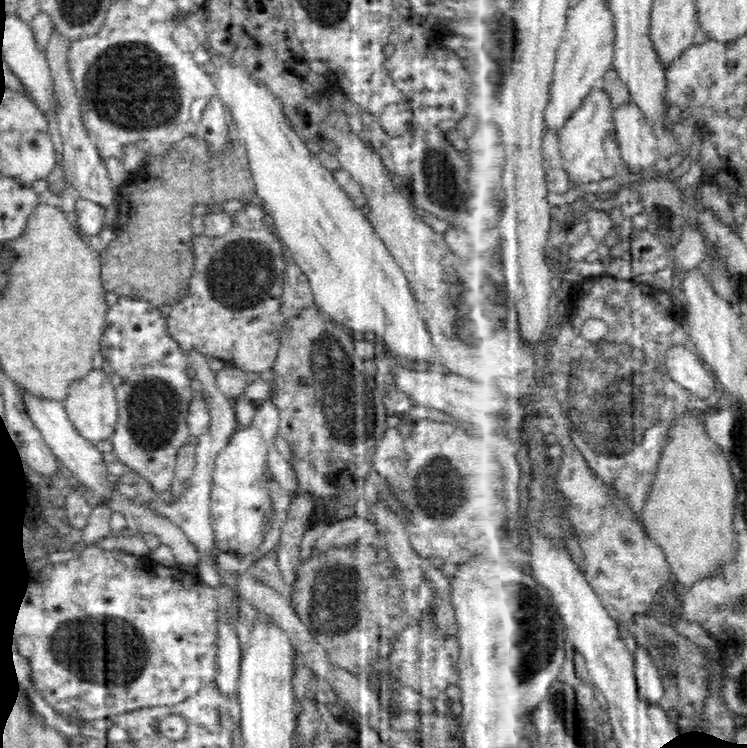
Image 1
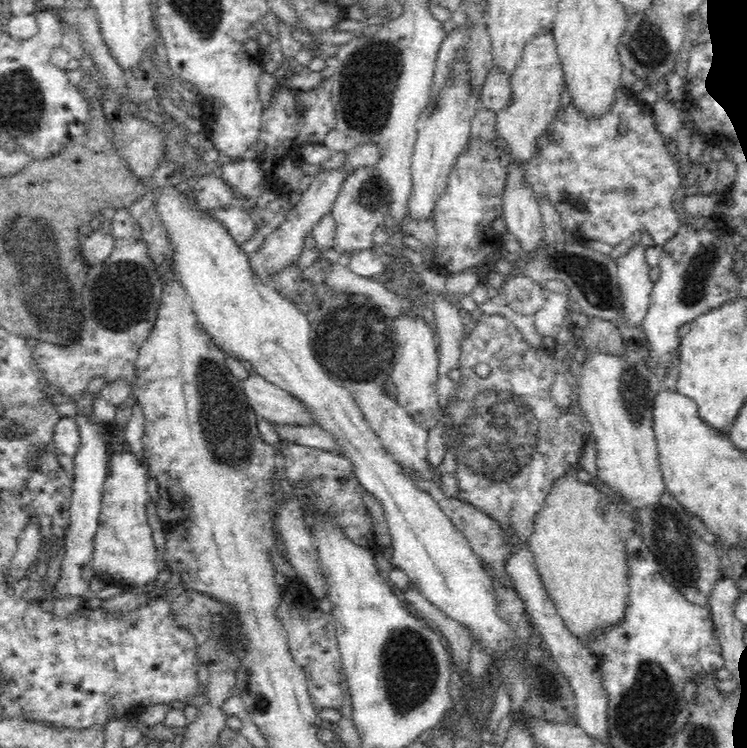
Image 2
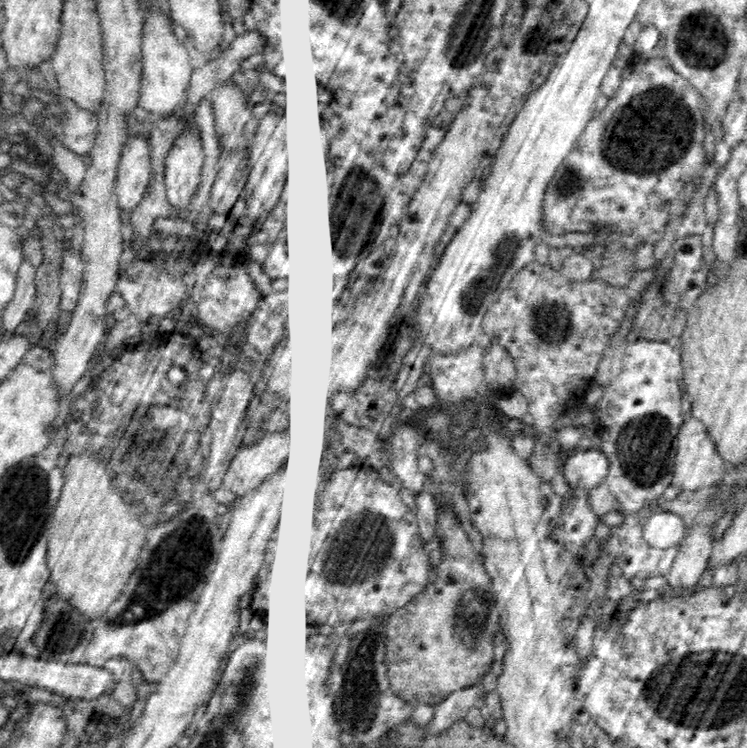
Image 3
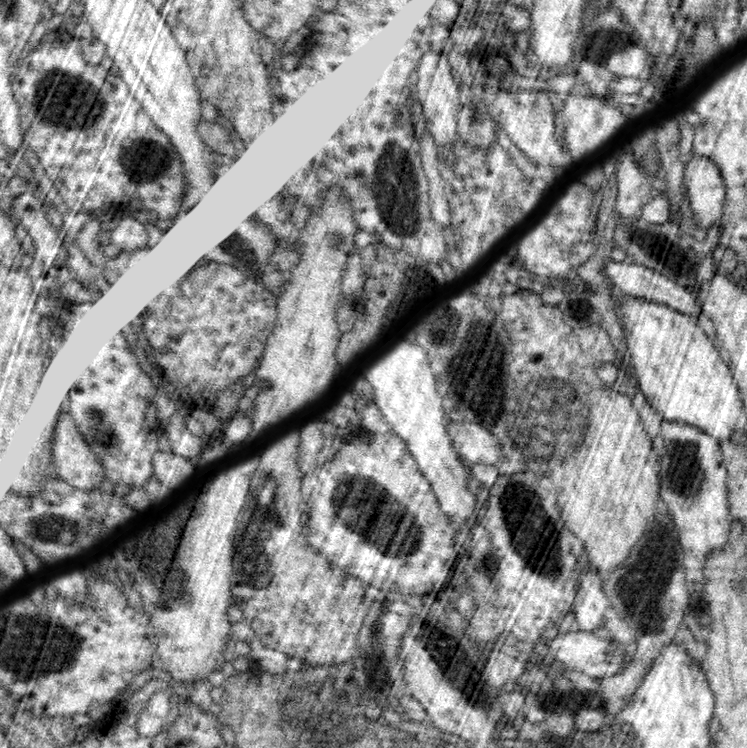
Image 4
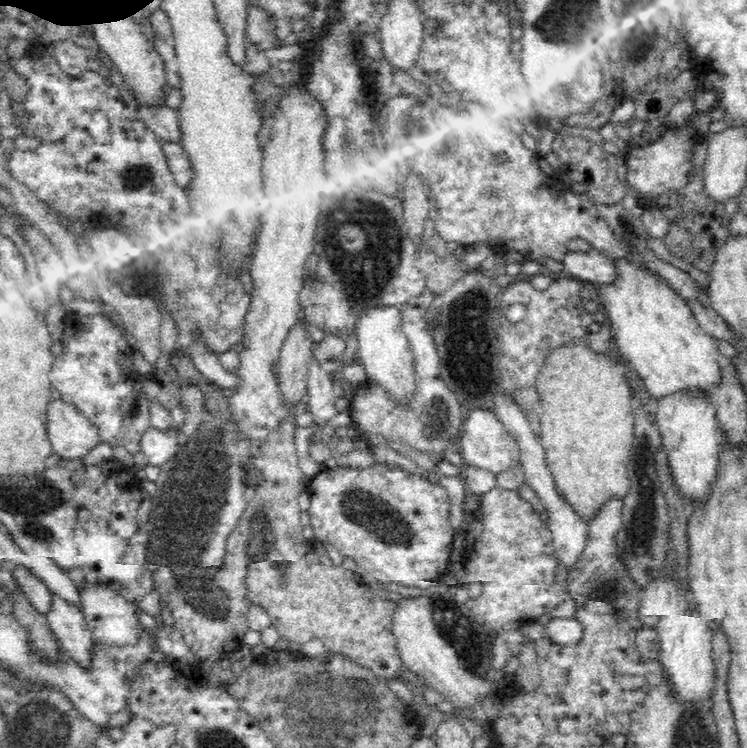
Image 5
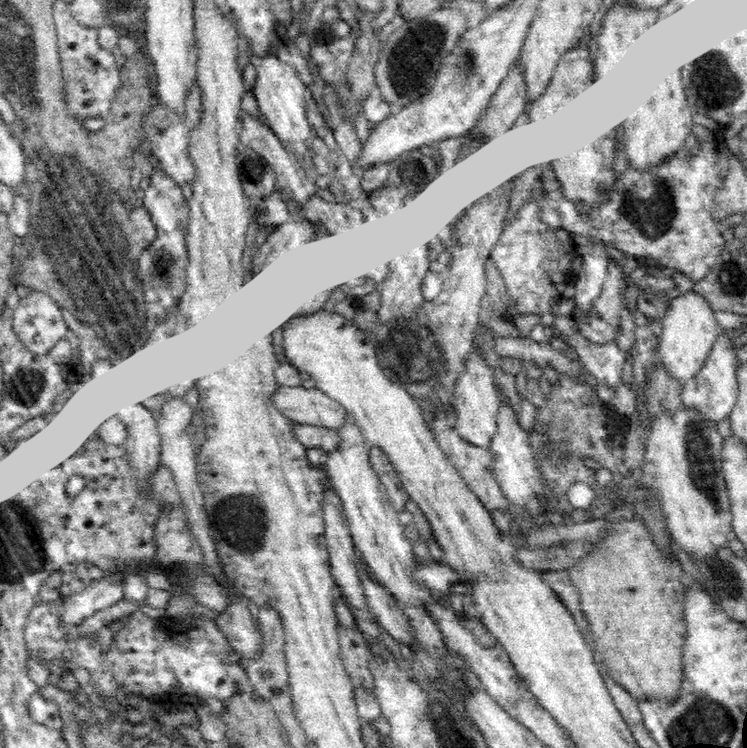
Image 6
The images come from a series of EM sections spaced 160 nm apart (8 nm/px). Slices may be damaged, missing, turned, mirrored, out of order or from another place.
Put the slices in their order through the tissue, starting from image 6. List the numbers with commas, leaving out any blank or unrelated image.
6, 2, 1, 3, 4, 5

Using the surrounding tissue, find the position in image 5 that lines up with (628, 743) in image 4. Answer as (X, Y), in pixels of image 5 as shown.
(638, 732)

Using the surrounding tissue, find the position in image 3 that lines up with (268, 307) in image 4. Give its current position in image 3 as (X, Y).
(482, 308)

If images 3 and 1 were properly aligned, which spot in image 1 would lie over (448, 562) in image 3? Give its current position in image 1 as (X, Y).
(353, 517)

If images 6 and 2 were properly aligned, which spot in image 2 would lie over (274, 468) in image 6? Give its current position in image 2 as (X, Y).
(214, 458)

